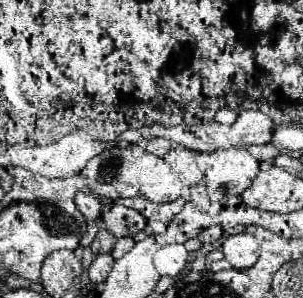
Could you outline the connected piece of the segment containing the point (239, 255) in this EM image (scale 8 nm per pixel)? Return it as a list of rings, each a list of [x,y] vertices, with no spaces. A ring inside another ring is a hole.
[[[236,233],[222,241],[224,259],[236,269],[248,269],[258,259],[258,241],[250,233]]]

